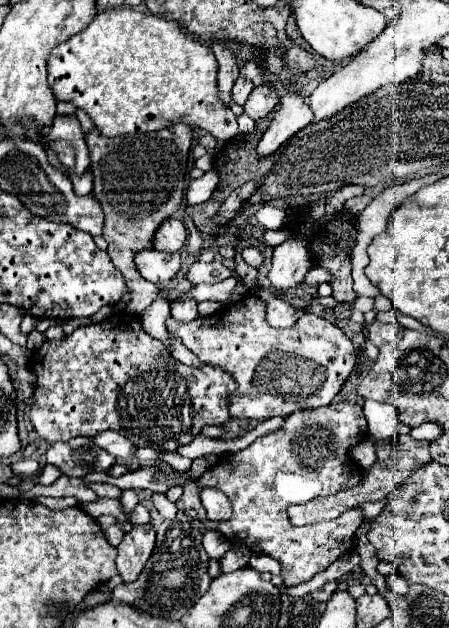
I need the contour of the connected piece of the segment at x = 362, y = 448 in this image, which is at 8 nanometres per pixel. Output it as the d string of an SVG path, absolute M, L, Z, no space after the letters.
M363 440L355 446L355 462L363 468L369 468L375 462L375 444L373 440Z

